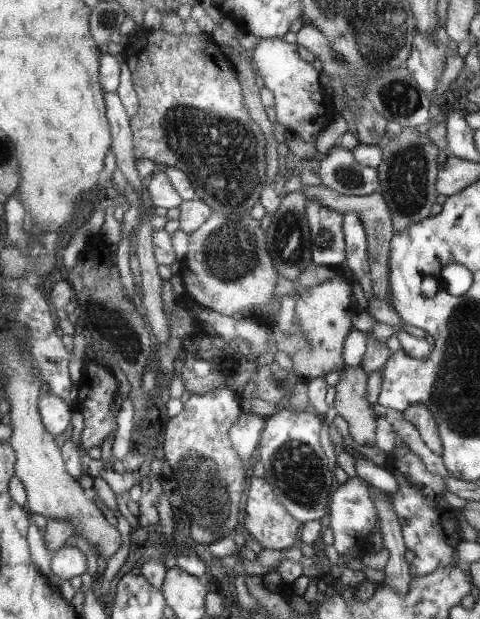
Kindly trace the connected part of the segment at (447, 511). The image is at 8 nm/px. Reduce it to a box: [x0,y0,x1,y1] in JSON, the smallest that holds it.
[384,437,462,576]

